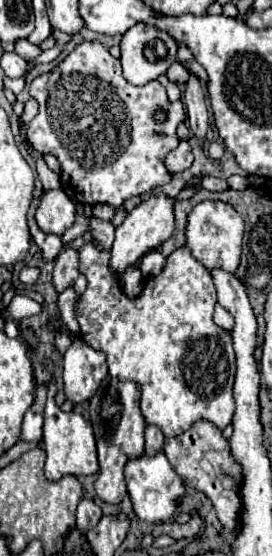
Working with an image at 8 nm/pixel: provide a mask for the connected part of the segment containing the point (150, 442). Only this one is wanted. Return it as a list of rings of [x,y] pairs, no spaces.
[[[155,425],[145,427],[145,451],[147,451],[147,455],[159,453],[163,449],[163,441],[165,441],[165,435],[163,435],[163,431],[159,431],[159,427],[155,427]]]

